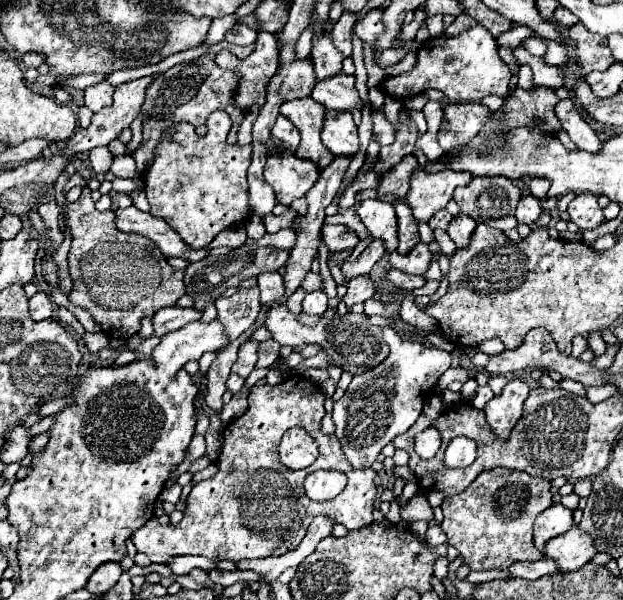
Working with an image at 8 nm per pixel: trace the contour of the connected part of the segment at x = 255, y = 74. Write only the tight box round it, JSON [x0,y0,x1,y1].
[217,33,279,113]

